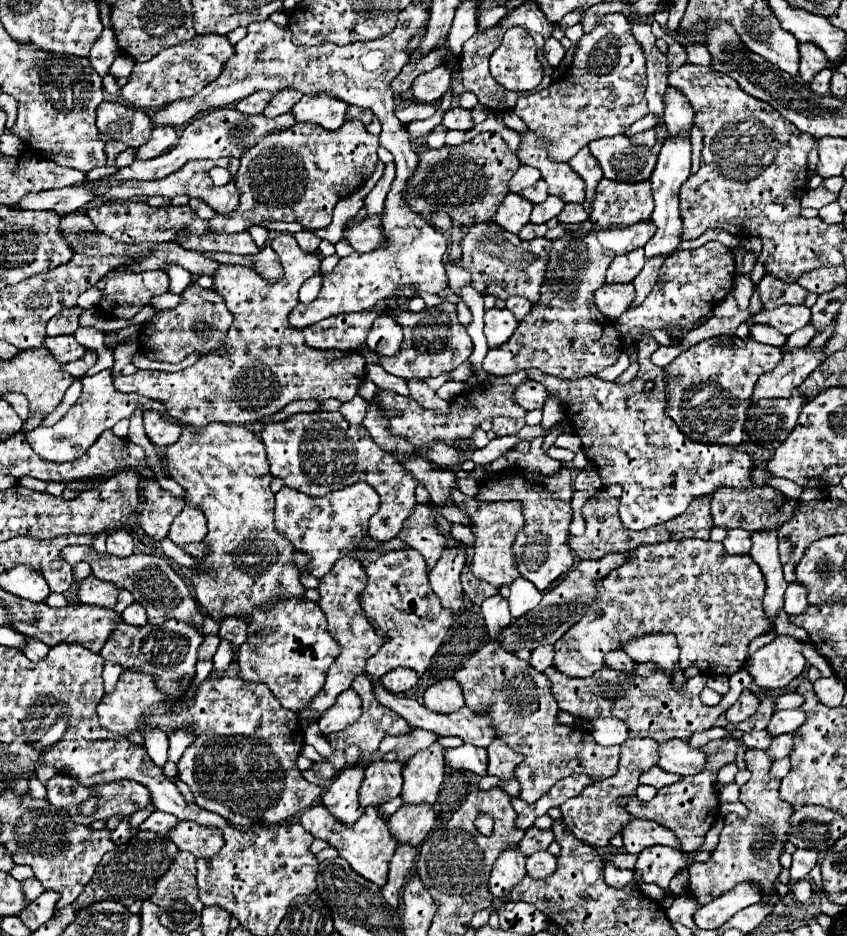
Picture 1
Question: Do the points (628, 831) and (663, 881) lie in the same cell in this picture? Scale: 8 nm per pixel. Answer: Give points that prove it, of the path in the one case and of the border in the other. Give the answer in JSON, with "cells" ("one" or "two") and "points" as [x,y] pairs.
{"cells":"two","points":[[638,855],[643,850],[645,850],[645,848],[650,848],[651,846],[661,845],[676,849],[679,848]]}

